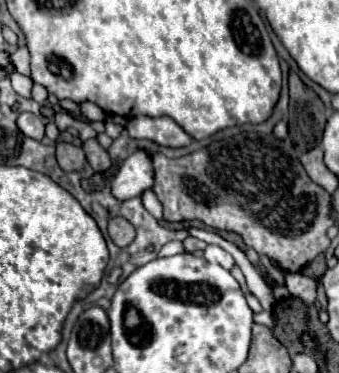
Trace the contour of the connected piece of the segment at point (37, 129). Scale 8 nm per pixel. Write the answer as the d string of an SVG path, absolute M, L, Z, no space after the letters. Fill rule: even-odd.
M21 113L17 119L17 127L31 139L41 141L45 137L45 125L39 117L35 117L33 113Z

